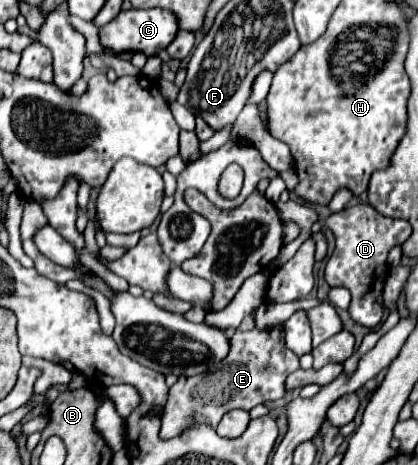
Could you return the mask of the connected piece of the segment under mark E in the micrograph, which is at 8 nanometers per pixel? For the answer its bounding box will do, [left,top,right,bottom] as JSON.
[160,326,300,440]

